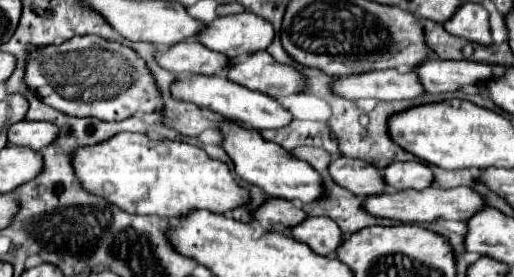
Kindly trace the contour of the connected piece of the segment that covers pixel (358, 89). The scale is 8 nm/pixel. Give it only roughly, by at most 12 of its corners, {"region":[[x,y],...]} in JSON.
{"region":[[413,70],[345,76],[347,100],[413,100],[425,94]]}

